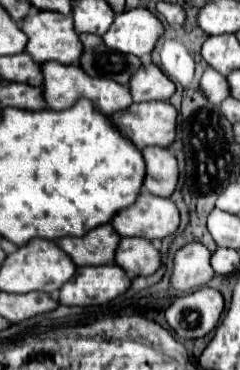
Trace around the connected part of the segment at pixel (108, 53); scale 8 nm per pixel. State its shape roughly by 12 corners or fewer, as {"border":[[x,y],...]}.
{"border":[[80,35],[80,67],[128,85],[142,59],[118,53],[96,35]]}

